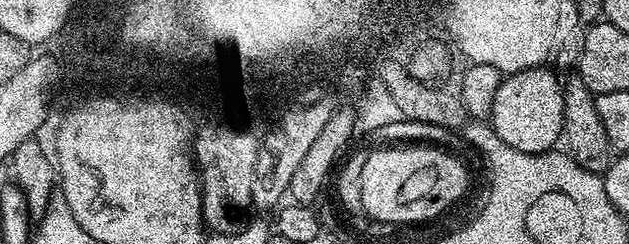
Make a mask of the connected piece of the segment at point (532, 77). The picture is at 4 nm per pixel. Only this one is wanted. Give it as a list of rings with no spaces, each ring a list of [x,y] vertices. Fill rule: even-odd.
[[[534,66],[531,70],[518,70],[516,74],[506,75],[503,83],[497,88],[497,96],[493,100],[489,124],[509,144],[509,148],[517,148],[530,154],[546,154],[552,149],[554,142],[560,141],[563,133],[563,86],[561,78],[554,74],[554,69],[547,70],[543,66]]]

